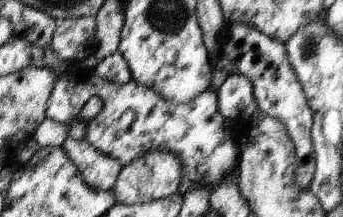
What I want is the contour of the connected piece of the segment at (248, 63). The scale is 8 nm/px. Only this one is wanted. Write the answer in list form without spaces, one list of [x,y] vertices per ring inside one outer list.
[[[235,22],[231,28],[225,30],[222,46],[223,54],[227,54],[229,59],[237,62],[237,72],[252,79],[259,110],[280,119],[288,127],[289,135],[296,144],[296,158],[299,166],[297,183],[300,184],[301,190],[307,190],[311,186],[316,169],[313,140],[311,140],[313,110],[309,108],[302,84],[288,61],[284,42],[261,34],[258,28],[253,28],[245,22]]]

